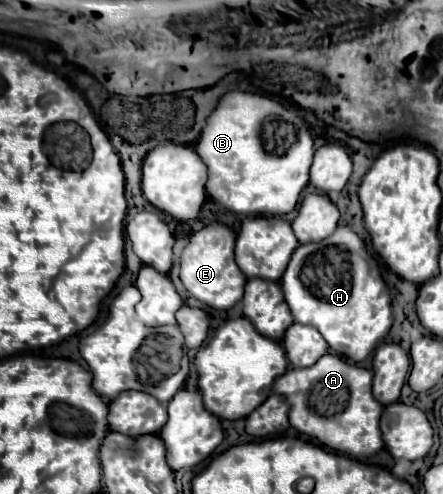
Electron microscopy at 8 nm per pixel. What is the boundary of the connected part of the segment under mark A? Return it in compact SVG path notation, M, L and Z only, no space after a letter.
M325 354L309 368L287 370L275 380L273 392L287 396L291 404L289 422L295 430L317 438L335 452L365 458L383 448L379 430L383 406L371 394L371 378L373 374L369 370L349 364L339 356Z

